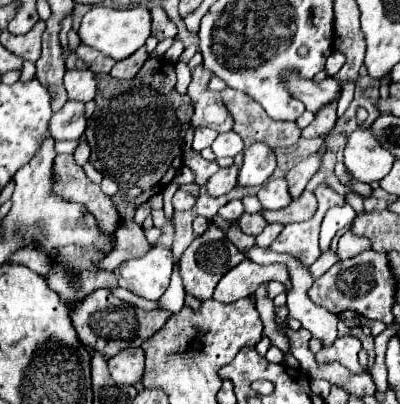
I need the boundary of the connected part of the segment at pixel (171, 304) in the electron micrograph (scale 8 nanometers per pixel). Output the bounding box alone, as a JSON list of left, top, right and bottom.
[160,262,184,312]

